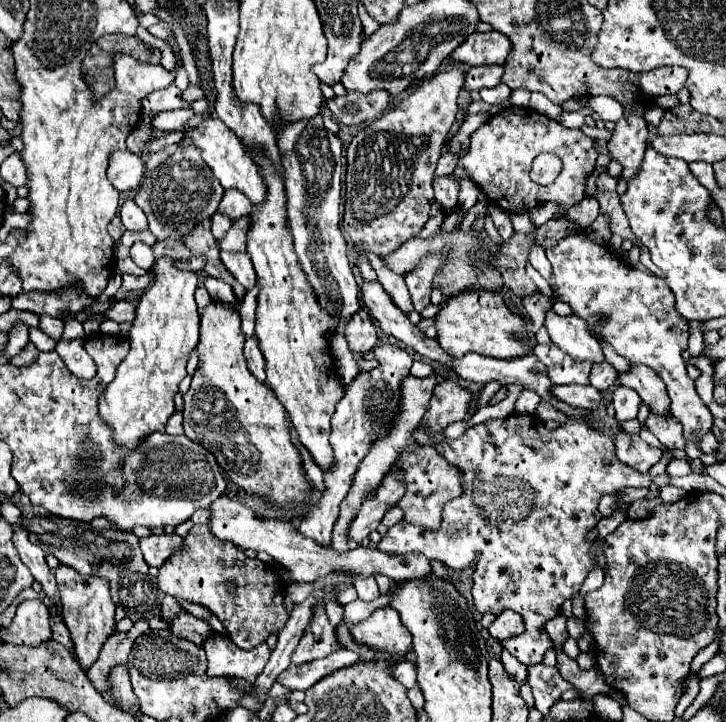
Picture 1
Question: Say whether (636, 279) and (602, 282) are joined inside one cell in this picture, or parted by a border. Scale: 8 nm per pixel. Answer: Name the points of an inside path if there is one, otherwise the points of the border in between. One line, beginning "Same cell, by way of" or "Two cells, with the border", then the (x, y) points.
Same cell, by way of (619, 283)

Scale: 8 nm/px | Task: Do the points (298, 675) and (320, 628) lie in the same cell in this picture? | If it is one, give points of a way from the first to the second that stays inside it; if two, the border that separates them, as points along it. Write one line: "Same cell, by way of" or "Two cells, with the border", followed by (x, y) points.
Two cells, with the border (291, 663), (295, 665), (302, 665), (311, 662), (312, 660), (322, 659), (326, 656), (332, 655), (332, 652), (341, 649), (341, 647)

